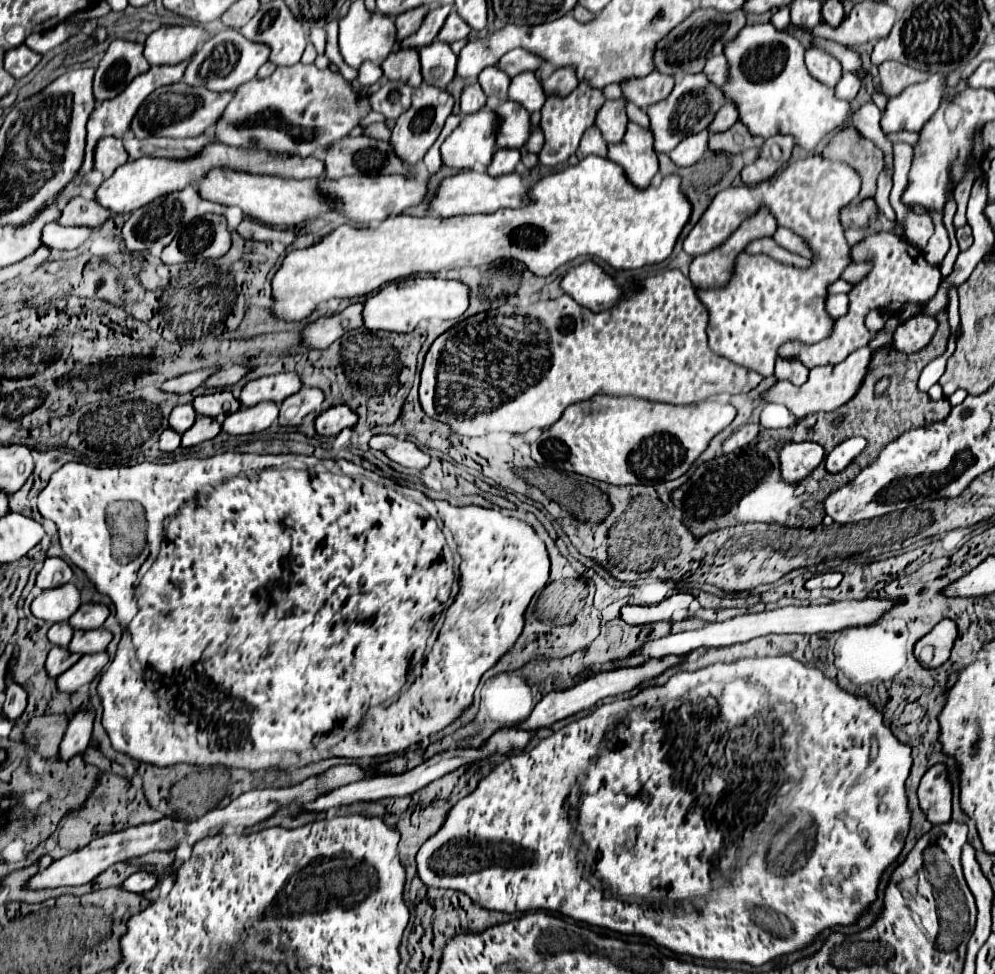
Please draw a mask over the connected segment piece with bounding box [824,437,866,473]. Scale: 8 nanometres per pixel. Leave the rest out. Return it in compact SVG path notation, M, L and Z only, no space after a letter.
M850 437L850 439L838 443L824 459L826 461L826 469L830 473L842 471L864 447L866 447L866 439L862 439L862 437Z

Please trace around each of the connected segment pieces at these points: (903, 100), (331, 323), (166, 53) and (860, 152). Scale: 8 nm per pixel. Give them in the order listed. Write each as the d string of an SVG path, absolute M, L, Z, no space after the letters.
M946 73L930 75L922 83L906 87L898 97L888 101L886 111L882 113L882 131L920 131L922 125L934 115L940 107L940 101L946 95Z
M348 305L344 311L332 317L322 317L316 321L310 321L306 329L300 333L302 347L306 349L326 349L336 339L340 339L346 331L362 327L360 321L360 305Z
M196 23L160 27L148 35L144 57L150 61L150 65L178 65L188 61L208 39L210 31Z
M848 127L832 137L832 141L824 149L824 157L854 165L854 169L862 177L862 191L858 199L874 197L876 177L884 169L884 153L878 151L878 147L872 141L860 137L856 129Z

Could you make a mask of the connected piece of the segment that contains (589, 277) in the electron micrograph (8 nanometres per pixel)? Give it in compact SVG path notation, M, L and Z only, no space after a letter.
M586 261L566 271L560 287L578 305L594 313L612 307L622 297L622 287L612 277L608 277L594 261Z

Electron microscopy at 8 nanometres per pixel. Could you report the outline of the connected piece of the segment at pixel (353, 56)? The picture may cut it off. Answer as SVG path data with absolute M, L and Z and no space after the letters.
M354 1L348 9L348 13L340 19L340 33L338 33L338 47L340 55L346 65L360 69L364 61L372 63L382 63L388 53L394 49L394 39L396 39L396 27L390 17L384 17L380 13L370 13L364 7L364 1Z

